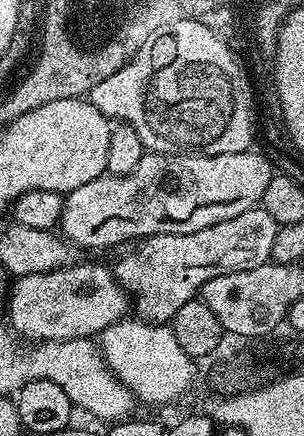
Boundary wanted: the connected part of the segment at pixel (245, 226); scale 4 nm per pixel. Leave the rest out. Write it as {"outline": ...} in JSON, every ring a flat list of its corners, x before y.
{"outline":[[258,206,243,210,243,214,235,214,235,218,227,218,227,222,215,222,215,226,207,226,207,230,195,230,195,234,155,234,136,241,134,248,137,249,121,260,123,267,133,268,127,288,135,301,136,319,146,320,149,324,169,324,179,306,187,306,187,302,194,299,211,278,239,270,255,270,255,266,270,263,271,246,278,227,275,218]]}

